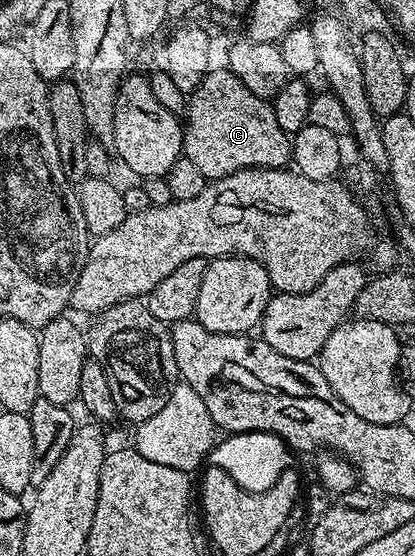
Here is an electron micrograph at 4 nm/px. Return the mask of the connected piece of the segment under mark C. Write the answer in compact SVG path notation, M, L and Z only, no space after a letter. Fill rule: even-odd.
M227 68L210 69L188 95L183 115L183 157L191 160L206 180L225 178L240 170L279 170L288 167L293 153L290 135L279 128L272 105L255 96L239 76Z

